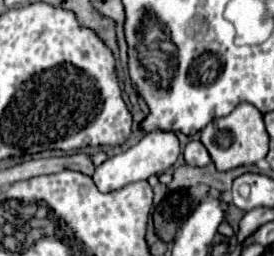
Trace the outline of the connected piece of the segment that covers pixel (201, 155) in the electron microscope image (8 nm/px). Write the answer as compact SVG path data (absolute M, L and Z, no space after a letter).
M193 139L193 141L189 141L189 143L185 145L183 155L185 155L187 165L195 165L195 167L203 167L203 165L207 165L207 163L211 161L207 149L205 149L203 143L197 141L197 139Z

